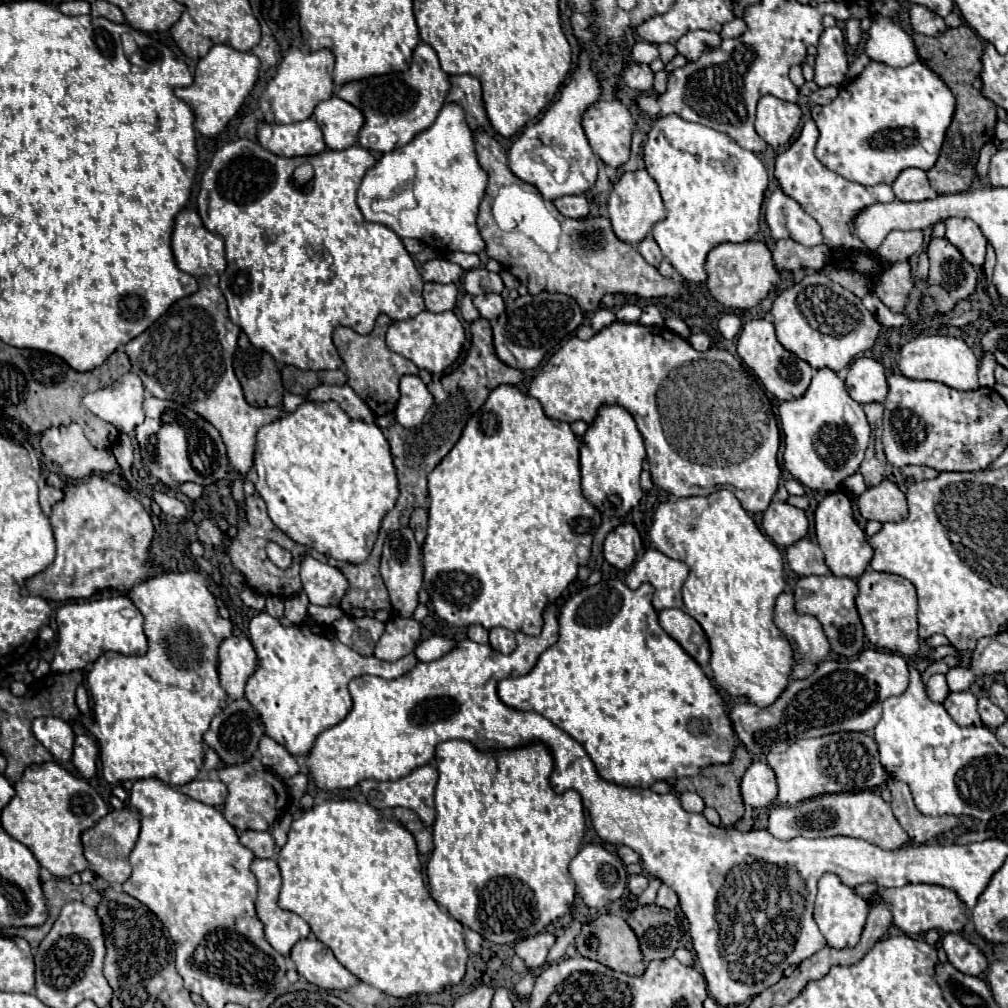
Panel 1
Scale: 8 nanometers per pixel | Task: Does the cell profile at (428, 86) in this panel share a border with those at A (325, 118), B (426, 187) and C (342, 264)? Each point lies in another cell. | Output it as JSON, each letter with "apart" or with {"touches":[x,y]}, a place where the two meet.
{"A":{"touches":[357,109]},"B":{"touches":[425,129]},"C":{"touches":[363,147]}}

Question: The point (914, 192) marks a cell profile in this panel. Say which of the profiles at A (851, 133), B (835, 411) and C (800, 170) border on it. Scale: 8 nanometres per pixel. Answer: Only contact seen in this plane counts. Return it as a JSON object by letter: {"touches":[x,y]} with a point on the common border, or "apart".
{"A":{"touches":[905,169]},"B":"apart","C":{"touches":[893,191]}}

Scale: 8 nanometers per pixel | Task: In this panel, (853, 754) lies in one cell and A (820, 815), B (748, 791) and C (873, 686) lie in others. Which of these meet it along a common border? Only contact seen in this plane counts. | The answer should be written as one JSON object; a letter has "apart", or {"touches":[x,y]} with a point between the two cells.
{"A":{"touches":[826,793]},"B":{"touches":[774,776]},"C":{"touches":[819,735]}}

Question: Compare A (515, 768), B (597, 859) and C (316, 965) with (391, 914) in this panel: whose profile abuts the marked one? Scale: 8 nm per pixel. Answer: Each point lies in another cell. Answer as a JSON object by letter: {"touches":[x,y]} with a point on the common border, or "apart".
{"A":{"touches":[437,902]},"B":"apart","C":{"touches":[335,956]}}

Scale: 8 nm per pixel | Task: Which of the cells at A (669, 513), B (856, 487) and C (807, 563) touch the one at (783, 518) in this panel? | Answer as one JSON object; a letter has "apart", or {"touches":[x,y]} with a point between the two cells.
{"A":{"touches":[770,538]},"B":"apart","C":{"touches":[795,542]}}

